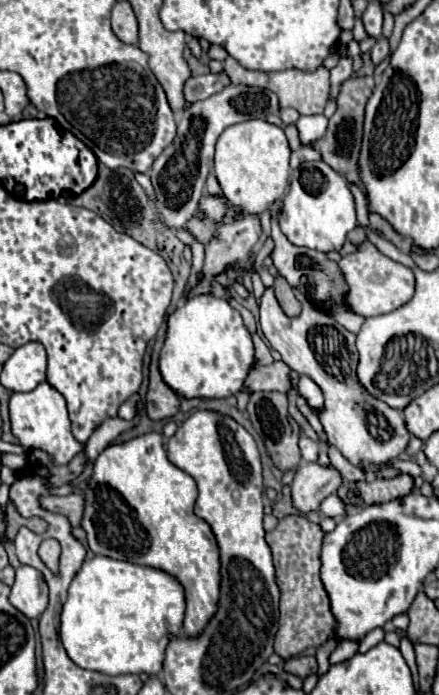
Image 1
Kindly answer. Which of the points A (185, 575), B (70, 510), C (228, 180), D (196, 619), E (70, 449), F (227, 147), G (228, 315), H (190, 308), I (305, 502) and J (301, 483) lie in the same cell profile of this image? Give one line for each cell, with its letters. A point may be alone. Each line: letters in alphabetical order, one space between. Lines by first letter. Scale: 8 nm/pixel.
A D
B
C F
E
G H
I J

